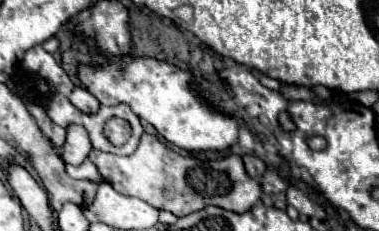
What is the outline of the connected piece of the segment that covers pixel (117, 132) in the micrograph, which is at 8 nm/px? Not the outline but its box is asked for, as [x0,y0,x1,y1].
[105,118,129,144]

